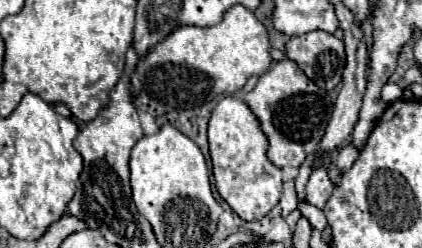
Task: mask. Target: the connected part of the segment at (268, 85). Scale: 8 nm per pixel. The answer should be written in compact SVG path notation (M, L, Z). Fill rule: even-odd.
M283 58L281 62L273 64L265 74L261 74L257 86L243 96L243 102L259 120L259 126L269 140L267 158L277 168L301 166L305 156L317 148L317 140L323 138L327 116L333 110L333 102L327 92L315 86L289 58Z

